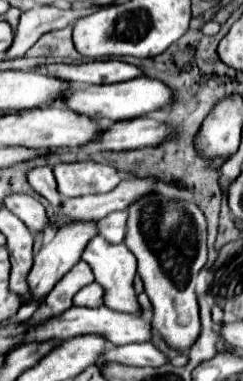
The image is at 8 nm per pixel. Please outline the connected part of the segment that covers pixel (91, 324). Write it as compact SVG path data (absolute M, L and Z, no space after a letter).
M71 307L61 317L55 317L53 321L47 321L47 325L41 325L37 333L25 333L25 341L49 341L49 339L61 339L67 341L71 337L79 335L99 335L109 345L129 345L129 343L147 343L153 337L151 321L145 315L133 315L133 313L117 313L107 307L87 309L87 307Z

